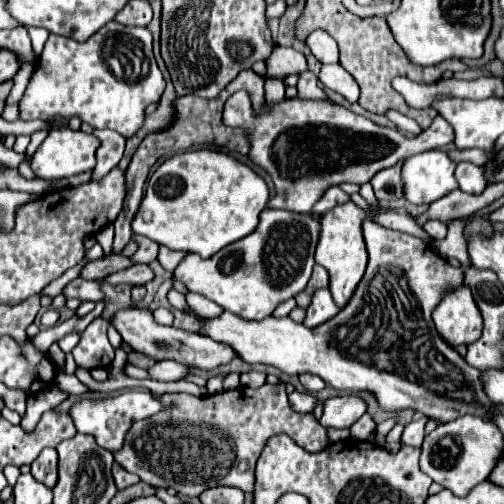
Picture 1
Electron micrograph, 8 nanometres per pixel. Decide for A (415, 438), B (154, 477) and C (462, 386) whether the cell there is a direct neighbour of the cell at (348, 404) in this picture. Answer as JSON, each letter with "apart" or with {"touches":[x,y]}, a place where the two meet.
{"A":"apart","B":{"touches":[322,426]},"C":{"touches":[350,394]}}

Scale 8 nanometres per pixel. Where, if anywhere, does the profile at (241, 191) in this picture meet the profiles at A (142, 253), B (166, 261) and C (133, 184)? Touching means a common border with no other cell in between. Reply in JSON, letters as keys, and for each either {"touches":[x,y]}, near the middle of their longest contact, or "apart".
{"A":{"touches":[148,237]},"B":{"touches":[172,249]},"C":{"touches":[200,147]}}

